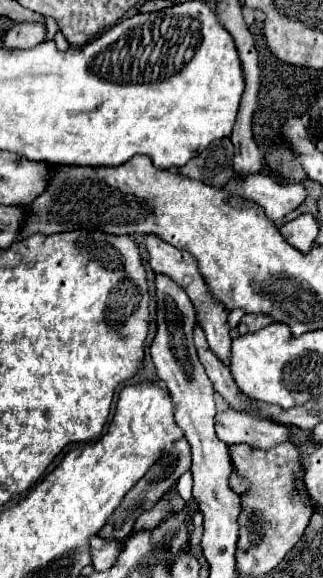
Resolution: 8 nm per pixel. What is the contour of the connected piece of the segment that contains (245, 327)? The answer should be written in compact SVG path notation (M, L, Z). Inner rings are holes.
M244 314L244 318L240 320L238 324L238 330L240 334L250 334L250 332L256 332L268 324L272 324L272 316L254 316L254 314Z

